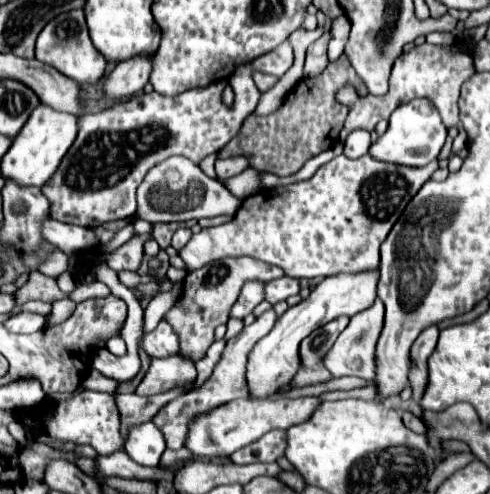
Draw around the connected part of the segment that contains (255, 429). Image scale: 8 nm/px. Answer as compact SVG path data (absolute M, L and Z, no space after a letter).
M240 398L240 400L232 400L194 420L190 424L186 446L188 446L188 450L192 450L194 454L198 454L202 458L210 458L210 460L228 458L236 450L256 442L270 430L286 430L290 426L296 426L296 424L308 420L310 414L316 410L316 406L318 406L318 398L298 398L298 400L288 400L288 398L242 400Z

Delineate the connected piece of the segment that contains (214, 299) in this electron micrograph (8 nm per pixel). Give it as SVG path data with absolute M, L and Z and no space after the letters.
M248 256L222 258L216 262L210 262L208 266L202 266L200 270L188 272L182 284L184 286L182 300L164 316L172 324L176 334L180 336L180 352L188 354L194 362L200 360L210 348L210 344L214 342L216 326L228 322L228 312L232 304L238 300L242 286L248 280L268 282L280 276L284 276L284 270L280 270L278 266L272 266L272 264L266 264L266 262L248 258Z

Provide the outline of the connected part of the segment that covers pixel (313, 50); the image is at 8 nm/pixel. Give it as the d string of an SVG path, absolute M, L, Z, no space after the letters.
M326 32L326 34L322 34L322 38L318 38L316 42L312 42L308 46L306 62L304 62L304 78L314 78L328 66L328 54L326 54L328 38L330 38L330 34Z

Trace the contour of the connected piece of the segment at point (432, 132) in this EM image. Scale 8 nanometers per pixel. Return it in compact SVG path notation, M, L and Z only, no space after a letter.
M416 98L404 106L398 106L392 116L384 136L380 136L372 146L370 154L378 160L404 164L404 166L424 166L438 158L446 140L446 126L440 118L440 112L432 106L432 102L424 98Z

